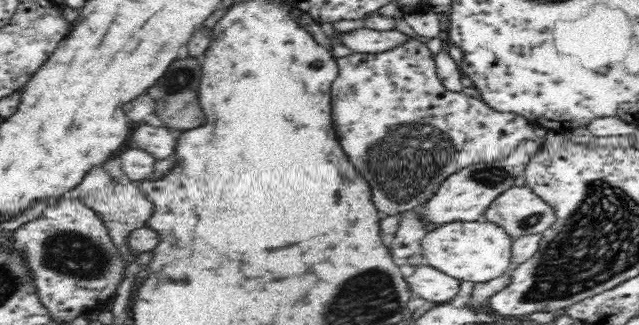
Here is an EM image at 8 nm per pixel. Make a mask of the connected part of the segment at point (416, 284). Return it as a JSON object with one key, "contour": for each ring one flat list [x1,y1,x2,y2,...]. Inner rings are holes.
{"contour":[[431,265,415,267,413,273,404,280,408,283,411,292,419,298,437,304,452,301,457,296,460,283]]}

